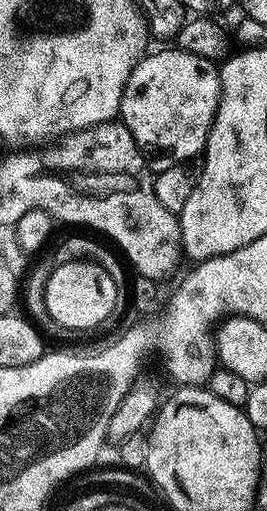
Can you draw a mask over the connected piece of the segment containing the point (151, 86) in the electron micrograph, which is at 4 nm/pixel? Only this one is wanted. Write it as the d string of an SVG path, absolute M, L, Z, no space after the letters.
M171 46L160 47L163 48L160 52L152 51L140 60L133 74L129 74L129 82L119 107L122 124L127 127L129 134L133 134L139 151L147 157L148 165L155 174L186 165L186 160L193 159L195 155L198 157L206 149L219 110L219 96L223 93L215 60L189 54L178 46L167 47Z

